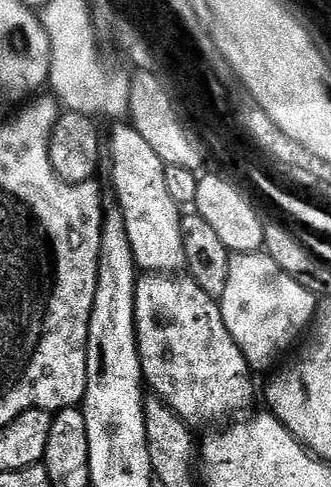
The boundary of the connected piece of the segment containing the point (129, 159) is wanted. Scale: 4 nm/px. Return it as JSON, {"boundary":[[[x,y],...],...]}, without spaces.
{"boundary":[[[124,123],[124,125],[119,125],[119,126],[116,127],[115,134],[113,134],[112,137],[111,137],[111,159],[115,163],[115,185],[116,185],[117,188],[119,188],[119,195],[120,195],[121,201],[123,203],[123,211],[124,211],[123,215],[124,215],[125,221],[127,223],[127,229],[125,228],[125,233],[126,233],[126,236],[129,238],[130,244],[133,246],[133,252],[134,252],[134,254],[137,258],[138,264],[140,266],[152,265],[152,267],[151,267],[152,270],[162,271],[163,273],[165,273],[167,275],[174,274],[176,271],[179,271],[179,270],[174,271],[174,269],[181,268],[182,265],[185,264],[185,263],[188,264],[189,258],[188,258],[188,255],[187,255],[187,239],[186,239],[186,236],[185,236],[185,221],[184,221],[184,225],[183,225],[183,217],[182,217],[181,214],[179,214],[179,205],[178,205],[177,202],[175,202],[174,195],[171,194],[170,183],[167,182],[167,173],[169,173],[168,166],[164,165],[163,160],[161,159],[161,155],[157,155],[157,151],[153,151],[153,147],[149,147],[149,142],[146,139],[141,139],[141,135],[139,134],[138,131],[136,131],[135,126],[130,124],[130,123]]]}

